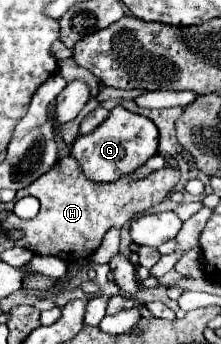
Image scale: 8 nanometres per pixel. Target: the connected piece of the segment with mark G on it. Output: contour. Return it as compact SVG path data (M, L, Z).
M115 106L97 130L93 130L87 136L79 136L71 146L71 156L79 162L85 176L93 182L113 182L141 164L145 164L155 152L159 144L159 132L157 126L139 114L133 114L121 106Z

